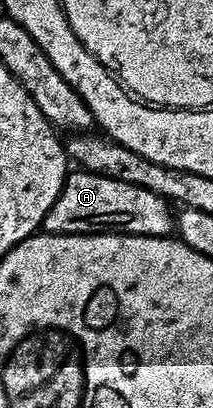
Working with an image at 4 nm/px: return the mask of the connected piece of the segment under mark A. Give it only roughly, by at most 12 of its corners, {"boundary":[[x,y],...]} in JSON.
{"boundary":[[73,170],[47,210],[56,236],[169,236],[170,201]]}

